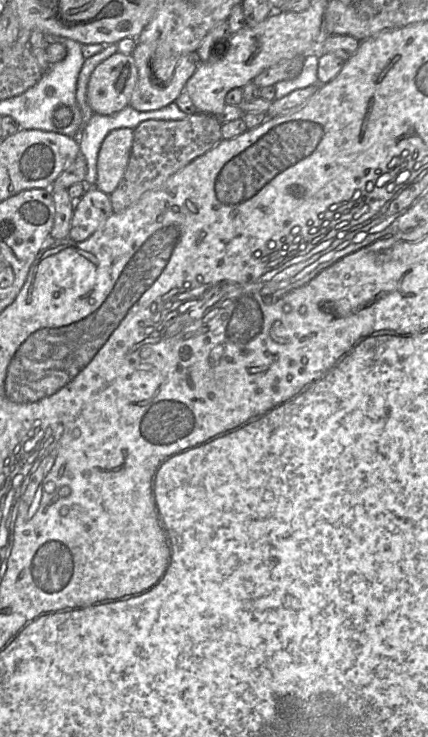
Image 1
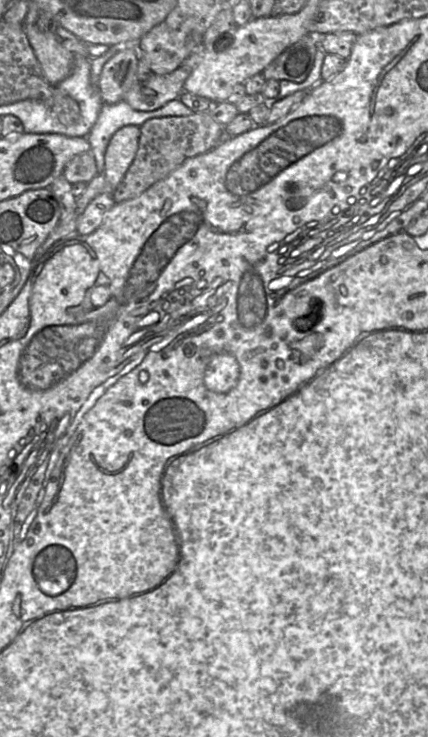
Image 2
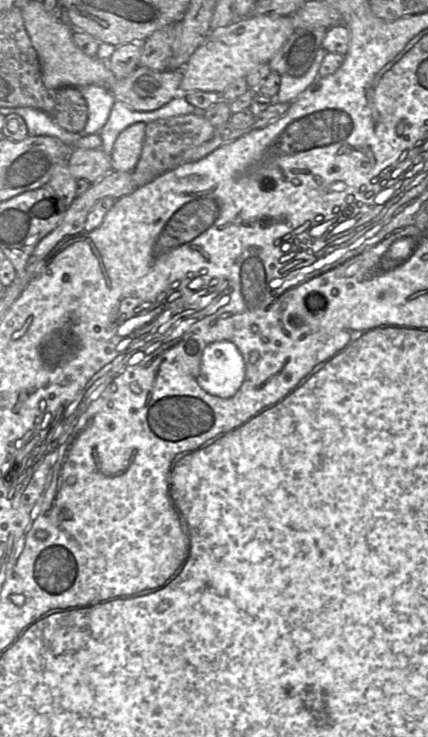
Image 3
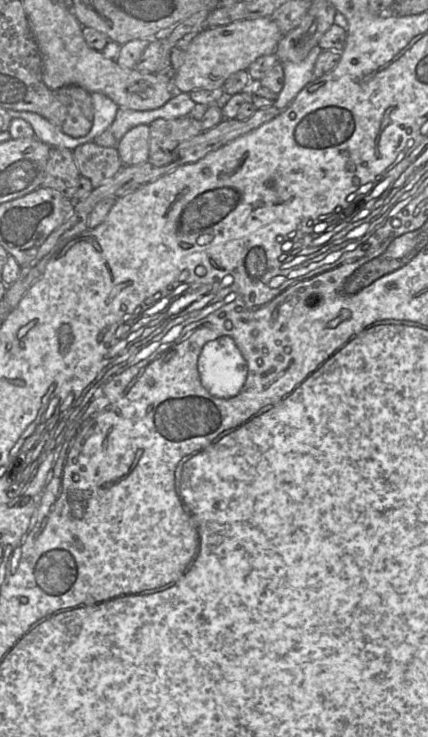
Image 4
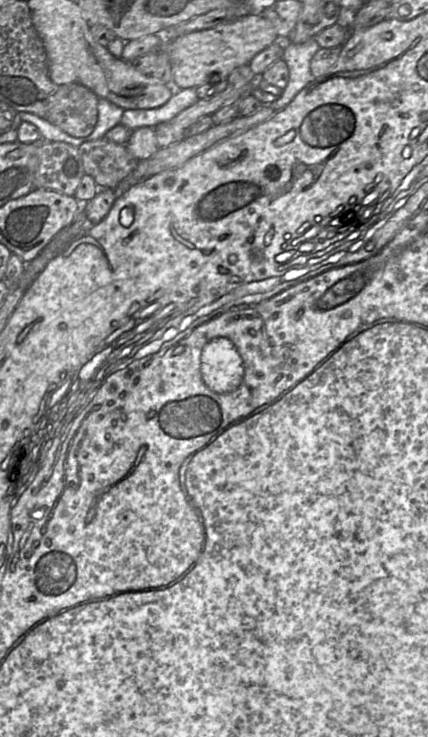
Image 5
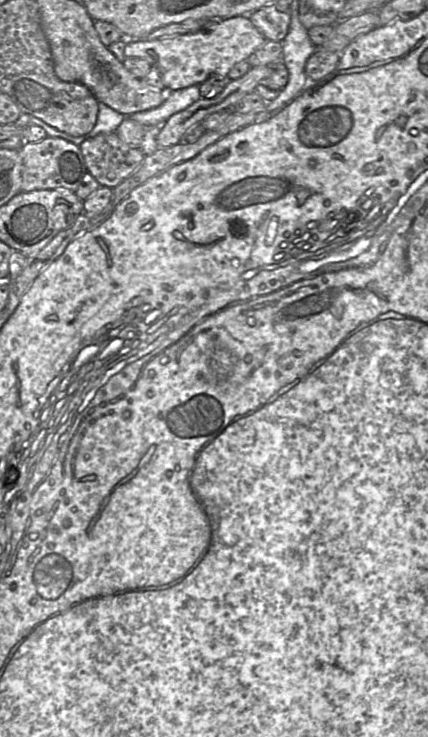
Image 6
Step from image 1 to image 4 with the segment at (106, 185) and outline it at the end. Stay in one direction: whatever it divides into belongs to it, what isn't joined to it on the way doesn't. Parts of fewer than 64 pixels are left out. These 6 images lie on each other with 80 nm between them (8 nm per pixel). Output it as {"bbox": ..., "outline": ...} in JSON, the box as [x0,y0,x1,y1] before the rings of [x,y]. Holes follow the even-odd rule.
{"bbox":[117,125,149,166],"outline":[[[149,125],[130,129],[118,142],[117,151],[124,166],[135,166],[148,161]]]}

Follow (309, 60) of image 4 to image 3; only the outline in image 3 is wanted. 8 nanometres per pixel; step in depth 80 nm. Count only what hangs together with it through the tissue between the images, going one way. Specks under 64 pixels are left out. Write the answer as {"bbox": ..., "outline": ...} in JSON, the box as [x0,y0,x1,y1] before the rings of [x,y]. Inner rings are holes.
{"bbox":[274,47,327,103],"outline":[[[320,47],[308,71],[300,77],[288,74],[281,75],[280,89],[274,98],[274,102],[291,103],[314,83],[319,77],[318,71],[327,53],[324,48]]]}

